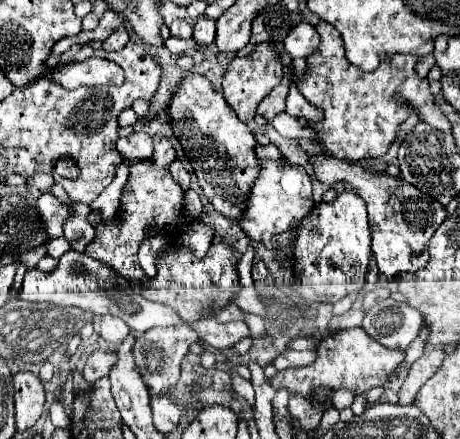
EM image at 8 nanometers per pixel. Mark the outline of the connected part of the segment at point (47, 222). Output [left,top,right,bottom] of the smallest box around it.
[34,194,68,238]

